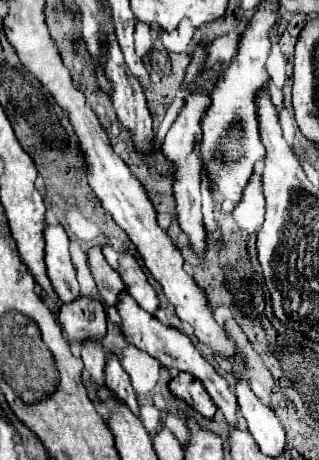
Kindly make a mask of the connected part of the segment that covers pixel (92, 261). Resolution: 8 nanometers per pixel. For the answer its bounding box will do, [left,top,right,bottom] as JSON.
[87,247,123,307]

